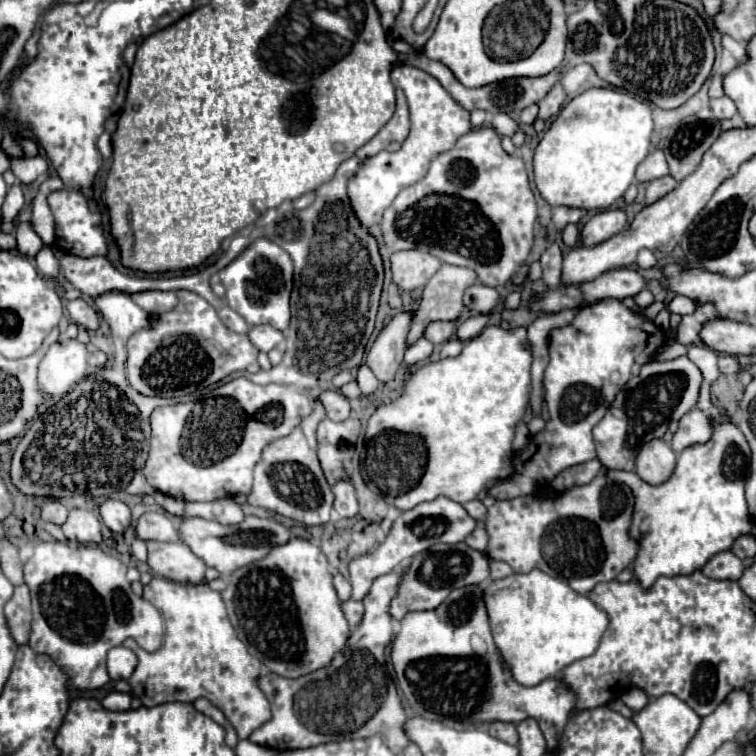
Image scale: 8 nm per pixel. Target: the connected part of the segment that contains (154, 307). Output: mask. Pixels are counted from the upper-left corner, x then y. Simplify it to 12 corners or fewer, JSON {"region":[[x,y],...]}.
{"region":[[140,292],[132,300],[152,316],[178,304],[174,292]]}

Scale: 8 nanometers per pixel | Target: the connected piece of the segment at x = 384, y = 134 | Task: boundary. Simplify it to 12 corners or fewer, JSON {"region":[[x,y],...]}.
{"region":[[396,88],[396,112],[370,142],[356,152],[360,160],[378,154],[410,132],[406,96]]}

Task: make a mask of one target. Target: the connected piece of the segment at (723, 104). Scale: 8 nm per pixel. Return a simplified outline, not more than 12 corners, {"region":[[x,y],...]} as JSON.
{"region":[[712,98],[710,106],[718,120],[732,118],[736,104],[728,98]]}

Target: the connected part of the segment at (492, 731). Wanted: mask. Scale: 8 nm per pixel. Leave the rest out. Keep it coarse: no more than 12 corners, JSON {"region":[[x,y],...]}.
{"region":[[490,724],[488,734],[518,744],[514,724]]}

